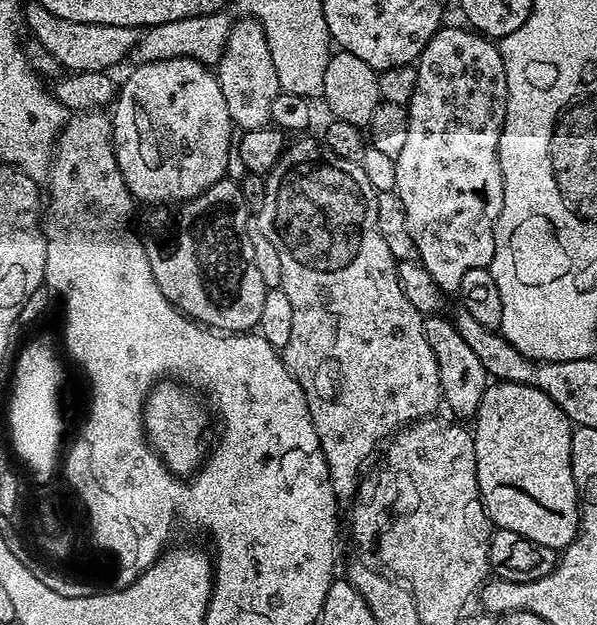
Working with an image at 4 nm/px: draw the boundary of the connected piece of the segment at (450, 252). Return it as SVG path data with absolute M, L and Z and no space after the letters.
M443 26L438 33L426 43L426 48L420 53L416 61L418 73L416 74L416 90L412 94L409 105L406 108L408 114L408 135L401 148L400 154L395 158L396 162L396 186L400 202L404 206L404 214L408 222L408 234L412 234L414 251L422 267L426 268L428 274L434 280L436 286L445 294L457 293L460 282L468 270L477 268L489 268L494 251L496 250L496 238L494 237L494 227L498 221L500 210L504 206L504 178L500 170L498 161L498 143L500 134L504 126L506 117L506 99L508 98L508 82L506 81L506 71L504 70L504 58L500 54L498 44L493 39L479 34L469 27L449 28Z

